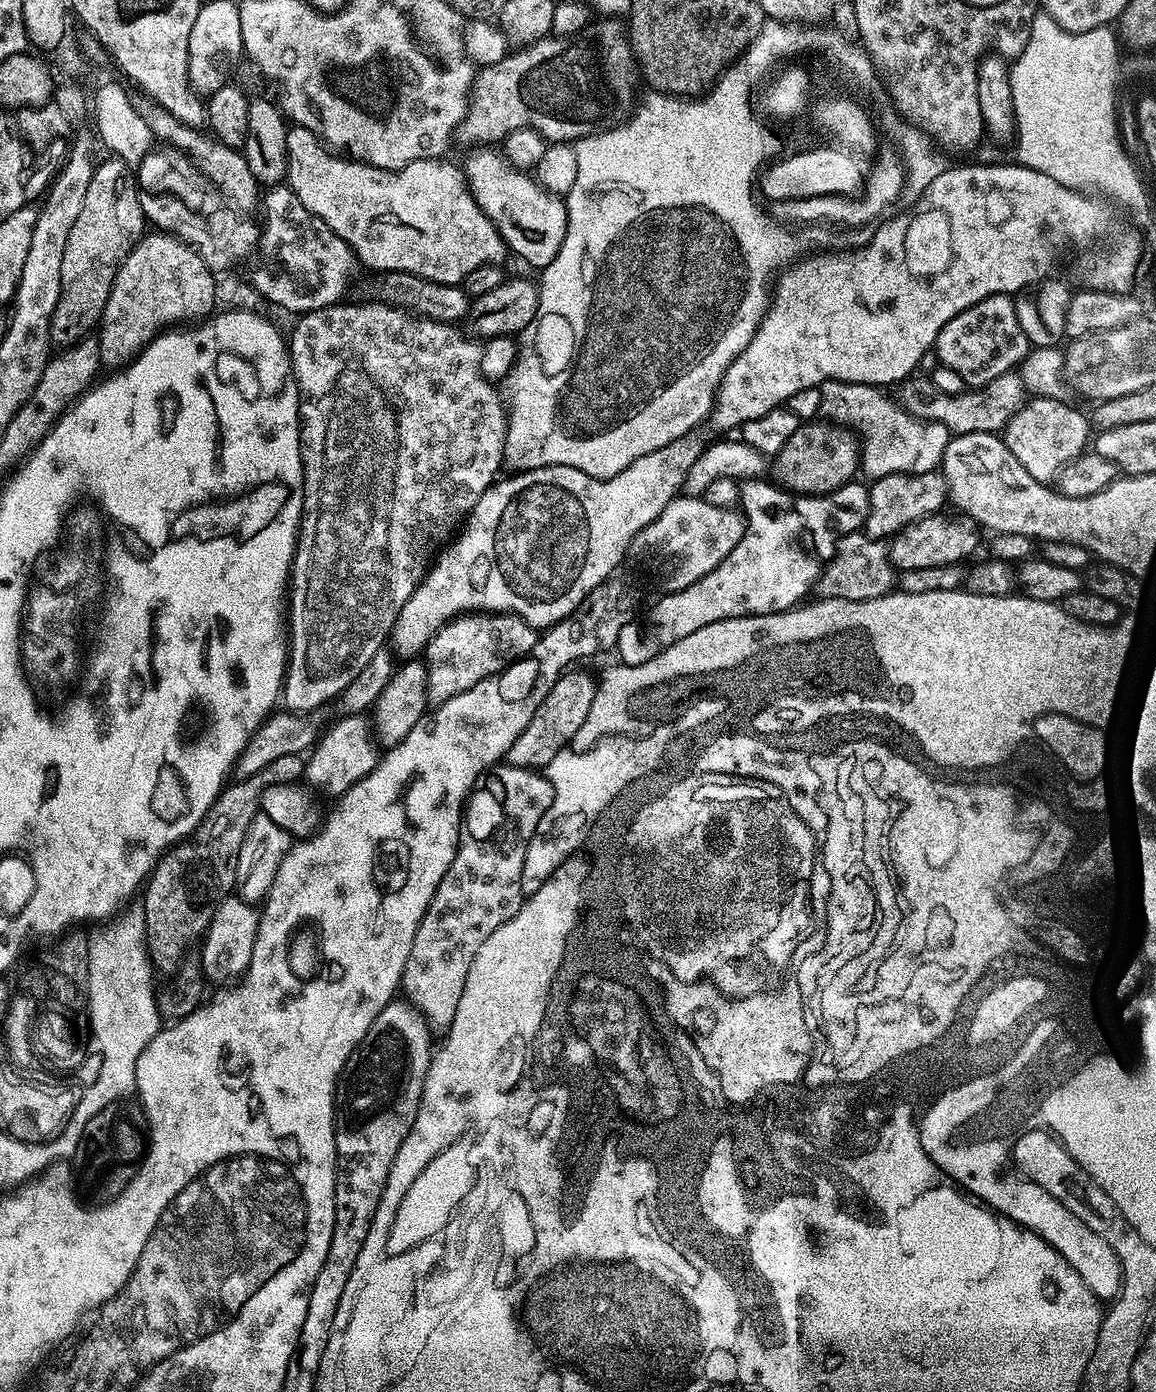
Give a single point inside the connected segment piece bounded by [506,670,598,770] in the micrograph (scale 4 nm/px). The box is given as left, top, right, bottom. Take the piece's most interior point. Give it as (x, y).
(567, 704)

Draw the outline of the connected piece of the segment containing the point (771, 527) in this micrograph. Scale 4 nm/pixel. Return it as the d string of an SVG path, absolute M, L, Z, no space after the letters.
M747 481L742 502L746 513L742 542L726 554L723 562L698 578L698 582L686 586L686 590L661 595L645 616L637 615L622 626L615 651L620 652L623 663L650 662L650 658L686 638L686 634L694 634L694 630L719 620L769 616L797 607L807 597L804 595L813 591L825 563L836 555L838 534L863 529L868 513L865 485L849 482L824 496L801 496L766 481Z

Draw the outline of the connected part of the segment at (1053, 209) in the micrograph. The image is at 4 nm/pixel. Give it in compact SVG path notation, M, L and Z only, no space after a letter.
M1013 162L1013 164L964 164L961 168L952 168L952 166L945 167L942 174L938 174L938 178L934 178L934 182L930 182L930 186L926 186L926 190L921 196L915 201L916 204L913 206L909 212L904 212L901 216L896 216L893 220L888 220L876 233L872 236L872 241L869 242L865 248L856 248L853 252L828 252L825 256L812 256L809 255L807 258L800 258L795 261L791 266L785 267L783 271L779 273L778 279L774 284L774 291L770 296L770 303L768 306L768 311L764 313L764 317L760 319L760 323L756 326L756 333L748 338L748 345L745 346L737 354L732 357L732 361L728 364L728 369L724 372L724 376L720 379L720 384L716 388L716 398L712 401L712 411L710 413L710 425L716 432L716 434L728 434L728 432L733 428L733 430L739 429L746 422L750 422L750 418L760 418L762 414L768 414L770 410L779 408L781 406L787 405L789 398L794 394L798 394L798 390L806 390L807 388L814 388L824 383L825 380L841 380L842 382L854 382L855 384L875 384L877 386L888 386L884 384L894 384L898 380L905 381L920 364L920 359L924 355L931 353L933 351L936 335L942 330L942 326L946 326L946 322L950 322L950 318L954 318L954 314L958 314L962 310L966 310L970 306L974 306L974 302L982 302L982 298L990 298L991 296L1002 296L1005 294L1015 294L1028 284L1035 284L1041 278L1047 277L1048 272L1056 264L1056 259L1059 256L1064 256L1067 254L1071 248L1084 248L1087 244L1092 243L1094 240L1098 239L1100 235L1103 234L1104 230L1108 226L1108 208L1109 205L1105 203L1103 199L1097 198L1092 194L1085 194L1083 192L1076 191L1075 188L1067 188L1062 186L1058 182L1054 182L1054 178L1050 178L1050 174L1042 174L1038 170L1033 168L1027 168L1025 164L1019 162Z

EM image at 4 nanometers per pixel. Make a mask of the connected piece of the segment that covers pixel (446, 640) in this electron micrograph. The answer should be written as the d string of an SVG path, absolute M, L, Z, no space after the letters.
M473 612L456 616L449 620L436 633L422 653L428 669L428 703L432 706L445 704L450 698L478 686L478 682L499 677L507 664L520 660L531 653L538 639L537 629L531 628L522 618L512 612Z

